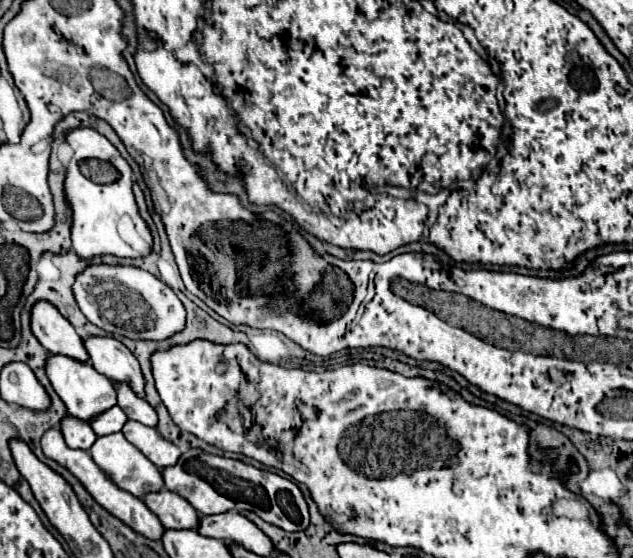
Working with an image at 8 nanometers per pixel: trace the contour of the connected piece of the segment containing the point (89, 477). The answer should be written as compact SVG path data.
M57 428L47 430L47 432L43 434L43 438L41 438L41 448L43 448L43 454L45 454L47 458L51 458L51 460L55 460L57 464L61 464L63 468L67 468L67 470L85 486L85 490L93 496L93 500L95 500L97 504L101 504L101 508L105 508L109 514L113 514L113 516L119 518L123 524L127 524L129 528L133 528L137 534L141 534L141 536L145 536L145 538L149 538L149 540L161 542L161 536L163 536L163 532L165 532L165 526L163 526L163 524L159 522L159 518L147 508L147 504L145 504L143 500L135 498L133 494L129 494L129 492L117 488L117 486L105 476L105 472L93 462L93 458L89 456L89 452L69 448L69 446L65 444L65 440L63 440L61 430L57 430Z

